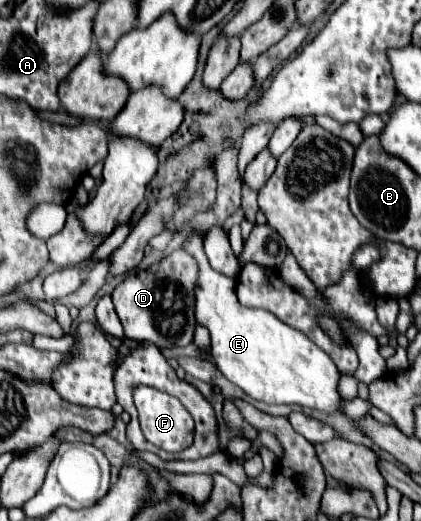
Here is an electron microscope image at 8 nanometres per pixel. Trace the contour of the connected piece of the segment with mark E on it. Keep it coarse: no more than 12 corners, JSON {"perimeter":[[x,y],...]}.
{"perimeter":[[202,237],[196,325],[220,373],[266,403],[336,413],[340,371],[304,333],[240,305]]}

